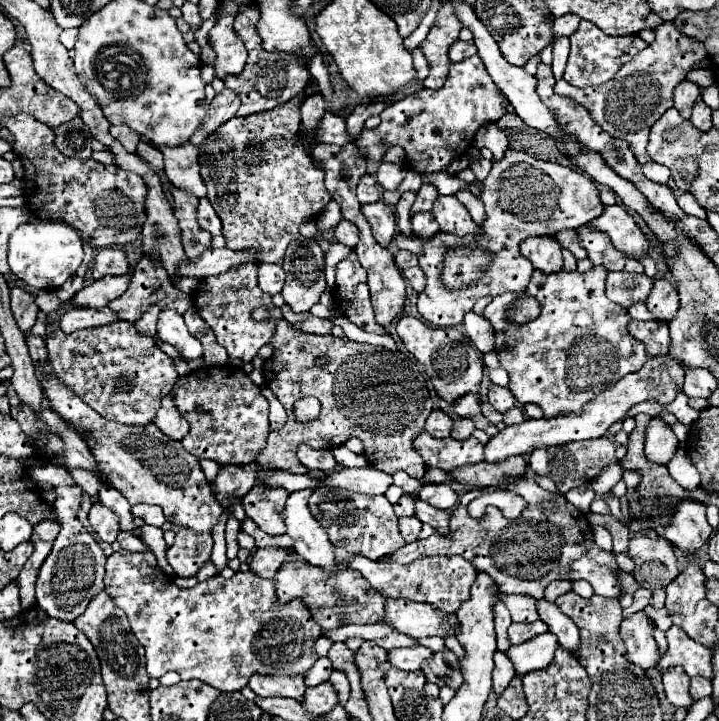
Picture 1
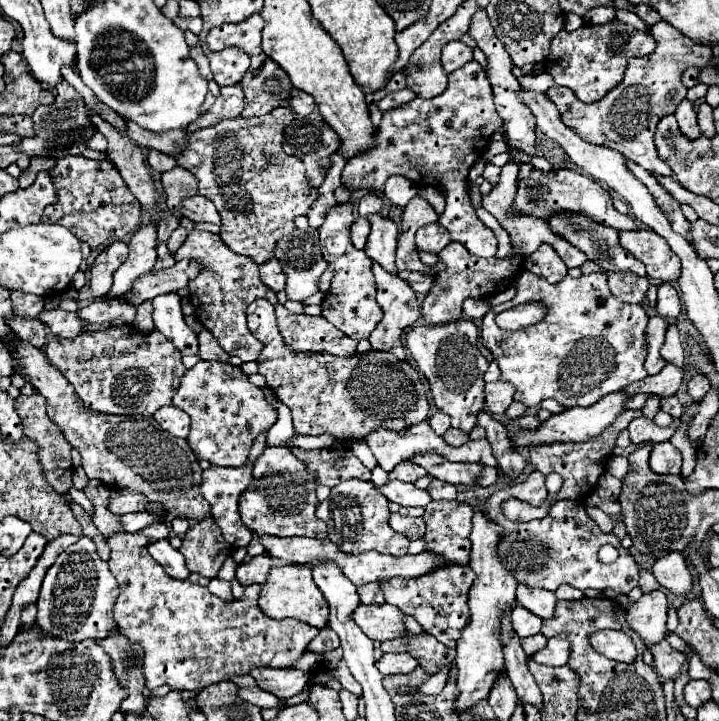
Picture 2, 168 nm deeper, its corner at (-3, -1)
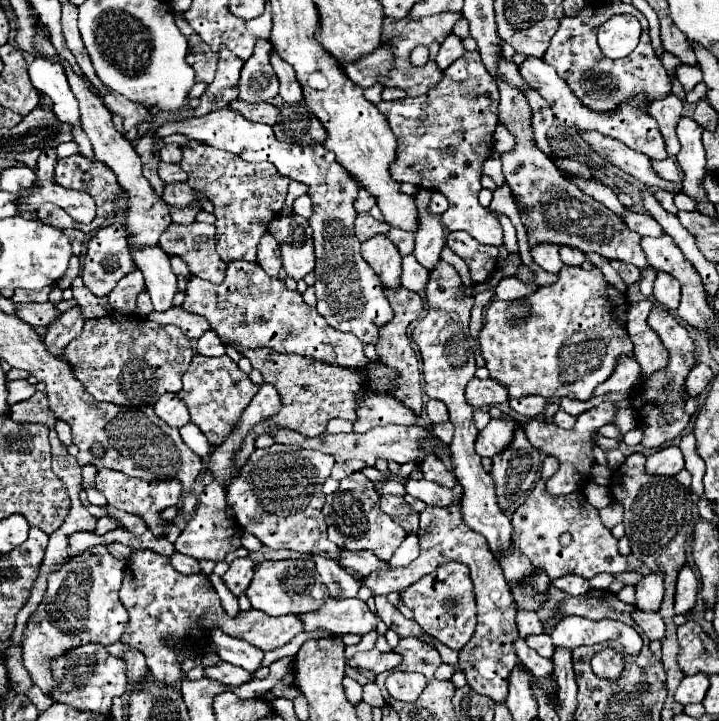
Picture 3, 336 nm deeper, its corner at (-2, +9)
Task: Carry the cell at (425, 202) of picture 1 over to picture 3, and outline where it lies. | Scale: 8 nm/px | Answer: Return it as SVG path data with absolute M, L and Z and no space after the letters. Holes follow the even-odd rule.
M393 228L393 230L387 232L387 238L397 246L397 250L399 250L401 256L407 256L407 254L413 252L413 244L415 244L413 232L405 232L405 230Z

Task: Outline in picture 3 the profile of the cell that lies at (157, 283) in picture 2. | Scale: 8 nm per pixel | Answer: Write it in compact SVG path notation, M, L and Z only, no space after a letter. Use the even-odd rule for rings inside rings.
M135 270L129 276L121 278L119 284L115 286L115 290L111 292L111 296L109 296L111 308L121 314L133 314L135 298L141 290L145 290L143 276L141 276L141 270Z

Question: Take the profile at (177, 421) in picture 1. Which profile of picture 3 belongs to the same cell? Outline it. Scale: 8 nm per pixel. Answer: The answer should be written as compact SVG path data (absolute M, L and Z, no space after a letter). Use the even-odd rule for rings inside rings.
M163 394L153 408L155 414L173 428L181 428L189 422L189 412L185 404L177 398L177 394Z

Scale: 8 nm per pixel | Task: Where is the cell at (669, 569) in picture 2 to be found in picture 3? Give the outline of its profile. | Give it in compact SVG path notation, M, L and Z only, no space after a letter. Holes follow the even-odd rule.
M683 566L677 580L675 592L675 612L677 614L691 614L697 604L697 578L689 566Z

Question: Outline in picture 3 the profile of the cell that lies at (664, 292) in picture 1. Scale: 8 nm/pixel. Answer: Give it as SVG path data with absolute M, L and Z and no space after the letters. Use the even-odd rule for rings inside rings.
M657 272L655 284L653 284L653 296L665 308L675 310L681 300L681 288L679 288L677 280L673 280L673 276L669 276L665 272Z

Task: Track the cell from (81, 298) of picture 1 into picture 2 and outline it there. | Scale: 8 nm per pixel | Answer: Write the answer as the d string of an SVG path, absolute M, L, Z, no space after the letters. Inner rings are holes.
M154 222L142 226L128 244L130 256L128 260L114 272L114 284L104 298L120 298L124 296L136 278L148 274L156 262L156 228Z

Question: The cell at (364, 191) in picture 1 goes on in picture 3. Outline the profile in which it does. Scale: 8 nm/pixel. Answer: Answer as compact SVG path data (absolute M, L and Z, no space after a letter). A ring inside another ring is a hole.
M361 188L361 190L359 190L359 196L357 196L357 200L355 200L355 210L357 210L357 212L369 212L373 206L375 206L373 196Z

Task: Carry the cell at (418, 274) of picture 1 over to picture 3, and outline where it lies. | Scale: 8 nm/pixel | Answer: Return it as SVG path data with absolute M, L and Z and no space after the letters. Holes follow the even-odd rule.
M409 254L403 258L403 272L401 272L401 286L413 292L419 292L425 288L429 280L429 272L425 268L421 268L421 264L417 264L415 256Z

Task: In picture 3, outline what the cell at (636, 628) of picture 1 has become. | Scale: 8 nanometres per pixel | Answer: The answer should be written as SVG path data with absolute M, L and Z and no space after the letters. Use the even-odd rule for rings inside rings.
M651 572L641 578L637 588L637 608L645 612L657 612L663 600L663 576L659 572Z

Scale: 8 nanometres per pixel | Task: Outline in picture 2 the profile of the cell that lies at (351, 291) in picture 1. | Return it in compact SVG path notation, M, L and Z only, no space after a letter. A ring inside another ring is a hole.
M338 204L328 212L324 224L320 226L320 248L326 262L334 266L334 278L328 294L322 302L322 316L332 322L340 332L350 336L352 340L368 338L376 324L382 320L382 310L376 304L376 284L372 276L372 260L364 250L354 248L350 242L350 226L352 226L352 204Z

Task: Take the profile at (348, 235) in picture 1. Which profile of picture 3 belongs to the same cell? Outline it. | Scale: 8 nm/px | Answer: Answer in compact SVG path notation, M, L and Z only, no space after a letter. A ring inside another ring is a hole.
M357 214L357 220L355 220L355 234L359 238L359 242L365 242L369 240L371 236L377 236L377 234L385 234L389 230L389 226L385 222L377 222L371 214Z

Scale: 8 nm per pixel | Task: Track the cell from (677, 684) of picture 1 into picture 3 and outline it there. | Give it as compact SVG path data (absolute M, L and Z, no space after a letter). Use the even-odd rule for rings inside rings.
M635 608L633 620L649 640L665 640L665 624L659 612L641 612L639 608Z

